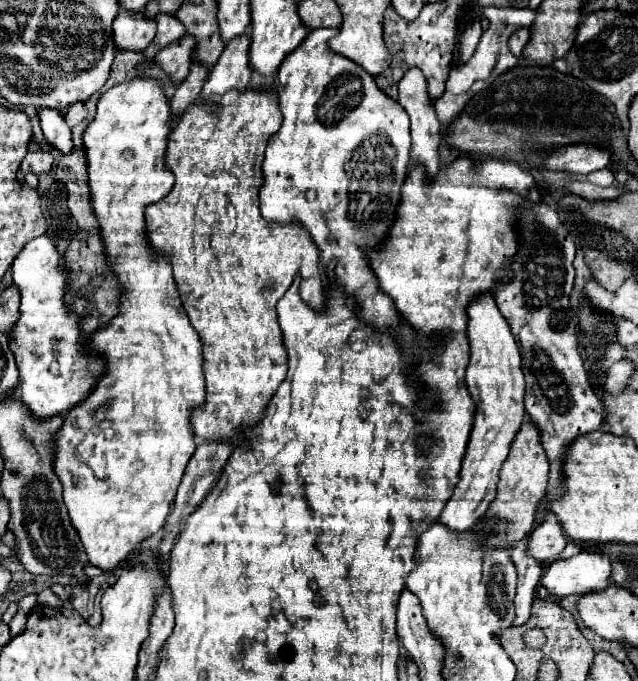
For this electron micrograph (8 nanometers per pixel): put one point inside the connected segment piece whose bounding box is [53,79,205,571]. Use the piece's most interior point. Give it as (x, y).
(121, 453)

